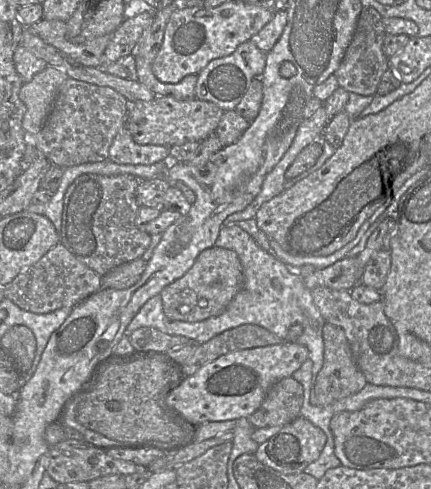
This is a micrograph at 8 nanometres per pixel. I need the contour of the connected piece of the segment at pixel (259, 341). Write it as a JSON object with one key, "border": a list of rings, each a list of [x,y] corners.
{"border":[[[245,324],[224,331],[204,344],[196,345],[192,356],[181,364],[183,374],[191,376],[203,365],[228,353],[281,343],[283,340],[269,330],[254,324]]]}

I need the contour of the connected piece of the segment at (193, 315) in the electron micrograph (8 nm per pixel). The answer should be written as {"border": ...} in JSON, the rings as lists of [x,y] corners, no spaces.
{"border":[[[213,246],[202,251],[192,267],[160,293],[165,315],[172,321],[199,322],[224,312],[241,289],[243,270],[237,254],[229,249]]]}

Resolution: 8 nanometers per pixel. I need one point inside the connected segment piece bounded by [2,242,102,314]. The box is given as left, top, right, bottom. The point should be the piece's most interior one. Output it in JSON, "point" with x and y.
{"point":[58,280]}

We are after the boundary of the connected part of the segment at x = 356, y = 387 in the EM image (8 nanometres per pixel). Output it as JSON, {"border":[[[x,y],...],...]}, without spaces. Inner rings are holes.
{"border":[[[329,323],[322,330],[324,342],[323,366],[316,376],[314,384],[315,396],[310,394],[310,403],[316,407],[324,407],[338,400],[358,393],[367,384],[365,376],[358,368],[344,331]]]}

